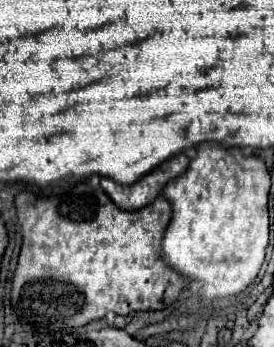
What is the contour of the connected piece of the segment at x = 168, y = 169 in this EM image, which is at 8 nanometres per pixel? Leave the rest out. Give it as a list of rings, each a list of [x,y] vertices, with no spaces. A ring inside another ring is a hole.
[[[185,154],[173,156],[171,160],[165,160],[159,164],[155,170],[151,170],[147,176],[139,178],[131,186],[115,184],[113,180],[107,180],[105,176],[101,178],[101,188],[109,194],[109,198],[121,208],[121,210],[139,210],[145,204],[151,204],[163,186],[183,174],[183,170],[189,166],[189,158]]]

